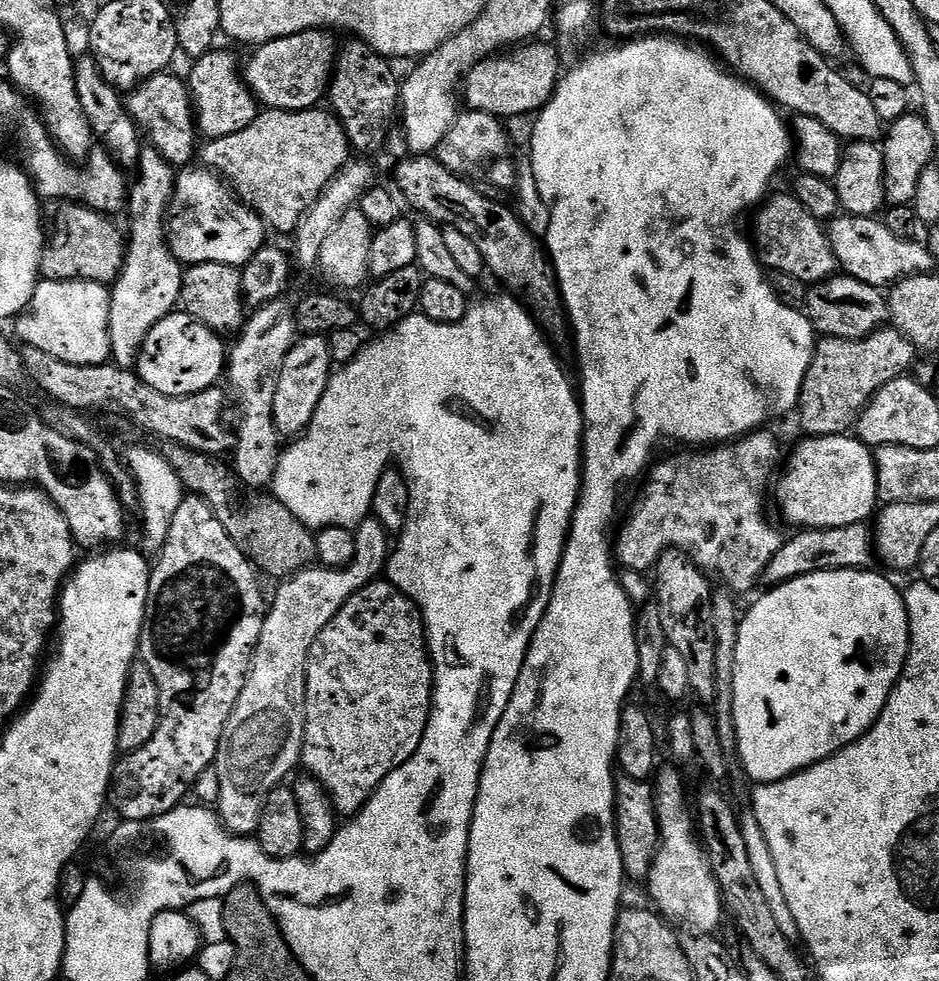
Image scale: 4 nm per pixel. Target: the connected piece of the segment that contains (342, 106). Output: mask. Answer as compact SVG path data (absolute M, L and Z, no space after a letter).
M351 38L338 48L330 83L326 88L326 100L337 120L344 125L349 145L362 152L372 151L384 138L384 120L380 112L393 109L398 88L392 85L389 61L373 52L371 46L359 38Z

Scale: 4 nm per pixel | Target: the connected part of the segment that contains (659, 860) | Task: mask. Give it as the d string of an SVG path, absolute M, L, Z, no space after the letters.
M664 768L659 772L660 769L654 776L654 805L660 837L652 864L648 867L648 892L656 903L655 911L665 920L677 925L685 924L688 930L715 933L720 916L722 920L722 901L694 827L693 813L689 805L688 808L684 805L684 790L679 774L672 768Z

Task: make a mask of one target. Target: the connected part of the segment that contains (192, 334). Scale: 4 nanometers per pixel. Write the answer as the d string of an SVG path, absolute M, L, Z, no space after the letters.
M174 310L164 316L146 334L136 358L134 371L146 382L154 386L158 394L167 396L189 396L207 388L215 388L226 372L226 344L219 335L211 332L202 322L184 312Z

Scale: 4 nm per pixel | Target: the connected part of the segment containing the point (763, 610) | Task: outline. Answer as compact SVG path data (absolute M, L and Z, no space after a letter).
M834 568L831 572L815 572L787 580L767 589L765 596L760 596L748 608L748 613L741 615L736 629L736 645L732 651L732 731L734 749L740 755L740 764L750 779L757 785L772 784L800 772L803 768L822 762L827 756L840 752L847 744L853 744L859 736L864 735L872 723L880 716L886 706L892 687L904 671L904 660L908 656L908 612L905 610L901 589L895 588L884 576L873 570L858 568Z

